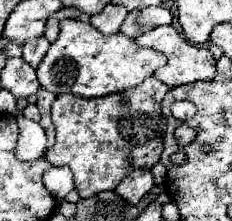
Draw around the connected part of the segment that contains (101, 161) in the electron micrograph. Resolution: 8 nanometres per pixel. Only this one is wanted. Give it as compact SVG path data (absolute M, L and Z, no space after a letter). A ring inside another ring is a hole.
M146 78L140 86L124 90L120 94L108 94L102 98L82 98L74 94L60 94L52 102L52 122L56 126L56 144L44 156L52 166L68 166L74 174L74 186L80 196L92 196L102 190L114 190L134 168L152 168L162 154L164 124L160 102L170 88L156 80Z

